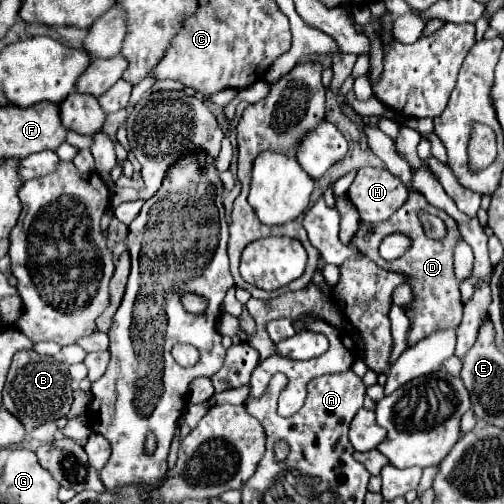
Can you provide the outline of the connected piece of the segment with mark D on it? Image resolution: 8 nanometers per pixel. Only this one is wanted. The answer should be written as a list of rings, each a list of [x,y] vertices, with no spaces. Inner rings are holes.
[[[413,192],[409,194],[409,200],[385,222],[381,224],[375,224],[375,226],[367,226],[363,224],[357,234],[353,236],[353,242],[351,246],[355,250],[359,250],[361,254],[369,256],[375,264],[379,264],[381,268],[385,270],[393,270],[393,272],[401,272],[401,274],[407,274],[411,280],[411,288],[415,292],[415,302],[413,306],[407,310],[407,316],[411,320],[411,330],[409,330],[409,346],[419,342],[421,338],[429,336],[431,332],[435,330],[441,330],[441,328],[457,328],[459,322],[461,322],[461,294],[459,294],[459,282],[457,278],[453,276],[453,244],[459,240],[459,230],[455,226],[455,220],[449,220],[449,216],[437,208],[433,208],[425,196]],[[419,212],[427,212],[427,214],[435,214],[439,216],[443,222],[445,222],[445,228],[447,228],[447,234],[443,240],[431,240],[425,230],[423,230],[423,224],[419,220]],[[393,232],[403,232],[407,234],[413,244],[409,248],[407,254],[403,254],[401,258],[393,260],[393,262],[385,262],[381,256],[379,256],[379,244],[383,240],[383,236],[387,234],[393,234]]]

